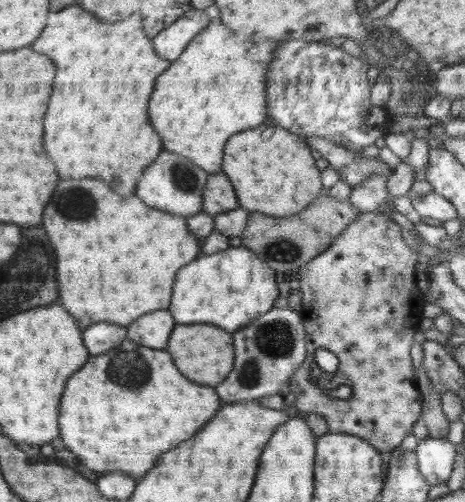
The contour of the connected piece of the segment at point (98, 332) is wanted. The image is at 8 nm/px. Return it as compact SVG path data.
M97 323L91 325L89 329L83 333L83 341L90 355L99 355L105 353L107 349L117 347L126 339L126 329L119 325L111 325L111 323Z

